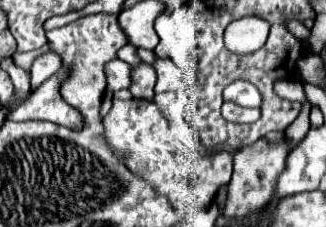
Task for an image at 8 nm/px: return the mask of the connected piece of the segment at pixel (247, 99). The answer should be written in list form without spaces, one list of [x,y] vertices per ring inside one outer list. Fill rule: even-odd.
[[[235,81],[223,91],[223,101],[235,101],[243,107],[261,107],[261,93],[247,81]]]

